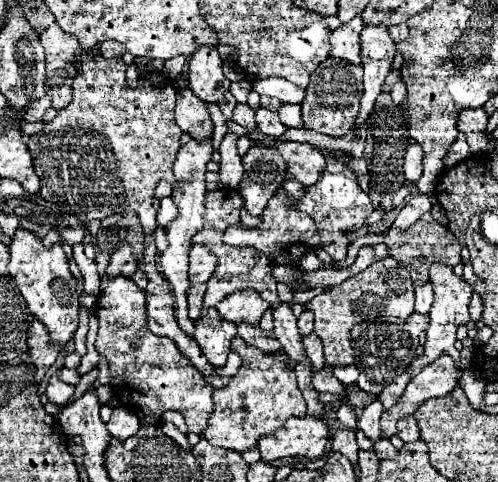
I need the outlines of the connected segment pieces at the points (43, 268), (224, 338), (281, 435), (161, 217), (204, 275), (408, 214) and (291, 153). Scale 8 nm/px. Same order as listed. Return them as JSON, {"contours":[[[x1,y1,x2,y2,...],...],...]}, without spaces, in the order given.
{"contours":[[[19,228,11,242,11,278,17,284,19,292,27,300,29,312,47,328,51,344,65,348,79,324,79,296,77,296,77,280,69,272,67,256,59,244,47,250,41,238,33,236,31,232]],[[209,308,205,316,195,322,193,338,201,346,207,360,215,366,223,366,227,362,231,340,235,338,235,324,223,320,215,308]],[[305,416,291,418,281,430,259,438,257,448,261,450,261,460,271,462,285,456,305,456,321,458,329,442,329,424,323,418]],[[163,198,161,204,159,204,159,212,156,215,158,225,166,227,175,216,177,216,177,208,175,208,173,198]],[[193,244,191,254,189,254,189,282,191,284,205,284,211,274,215,272,215,254,207,246]],[[419,194,409,198,409,202,401,208,401,212,397,214,393,226,397,228,409,228,411,224,415,224,425,212,431,212,433,204,437,204,435,194]],[[283,142,277,144,277,150,287,160,287,176,297,178,303,186,315,184,319,174,327,166,325,156,311,144]]]}

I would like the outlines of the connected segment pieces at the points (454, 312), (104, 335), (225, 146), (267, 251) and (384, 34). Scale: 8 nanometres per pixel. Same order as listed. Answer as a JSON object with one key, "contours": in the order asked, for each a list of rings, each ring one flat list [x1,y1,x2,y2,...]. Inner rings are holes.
{"contours":[[[431,264,429,268,429,280,433,284,433,292,435,292,435,302,431,306,431,312,429,312,429,328,427,328,427,342,425,342,425,352,423,356,417,356,415,360,411,360,407,372,409,372,409,378,417,376,419,370,423,370,427,364,435,362,442,354,448,354,453,361,458,364,460,362,460,352,455,348,455,342,457,341,456,333,457,328,461,324,467,324,469,320,469,312,467,312,467,306,471,301,471,294,473,294,473,288,467,284,463,278,455,276,453,268,451,266,445,266,445,264]],[[101,276,101,294,95,304,95,316,99,320,95,348,107,358,111,386,123,406,141,414,141,424,161,424,163,412,177,410,185,416,189,430,201,434,211,414,213,388,191,368,173,340,149,332,145,310,145,292,139,290,131,278]],[[227,132,221,146,219,146,219,152,221,152,219,176,221,176,221,182,229,188,235,188,243,176,243,164,237,154,237,140,239,140,237,134]],[[296,179,285,180,281,190,267,202,263,214,259,216,261,222,255,228,247,228,243,224,229,226,223,234,223,242,229,244,229,246,235,246,235,248,253,246,255,250,269,256,269,260,273,264,283,264,283,266,299,270,301,258,297,258,297,256,305,256,307,252,315,252,315,250,321,248,321,240,319,240,319,234,317,234,315,222,305,212,299,212,291,204,291,200,299,200,301,190,303,190,303,186,299,186],[289,256,293,256,293,258,289,258]],[[365,26,361,32,361,60,365,68,363,76,363,98,361,98,361,110,357,116,357,124,361,124,369,112,373,110,375,98,381,92,381,86,385,82,385,76,391,70,391,62,395,56,395,42,391,40,387,26]]]}

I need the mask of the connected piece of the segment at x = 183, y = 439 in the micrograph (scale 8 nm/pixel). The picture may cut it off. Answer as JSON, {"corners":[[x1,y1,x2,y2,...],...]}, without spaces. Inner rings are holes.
{"corners":[[163,422,161,424,161,430,163,430,163,434,165,436,169,436,171,440,175,440,181,448,185,448,185,450,191,450,191,446,189,446,189,440,187,440,187,436,175,426,175,424,171,424,171,422]]}

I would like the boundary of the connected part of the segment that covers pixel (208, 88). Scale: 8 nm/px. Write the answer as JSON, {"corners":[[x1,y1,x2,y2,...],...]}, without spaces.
{"corners":[[215,46,199,48,189,62,189,88,197,98,209,104,217,104,223,92,229,90,229,80,221,70,221,56]]}

